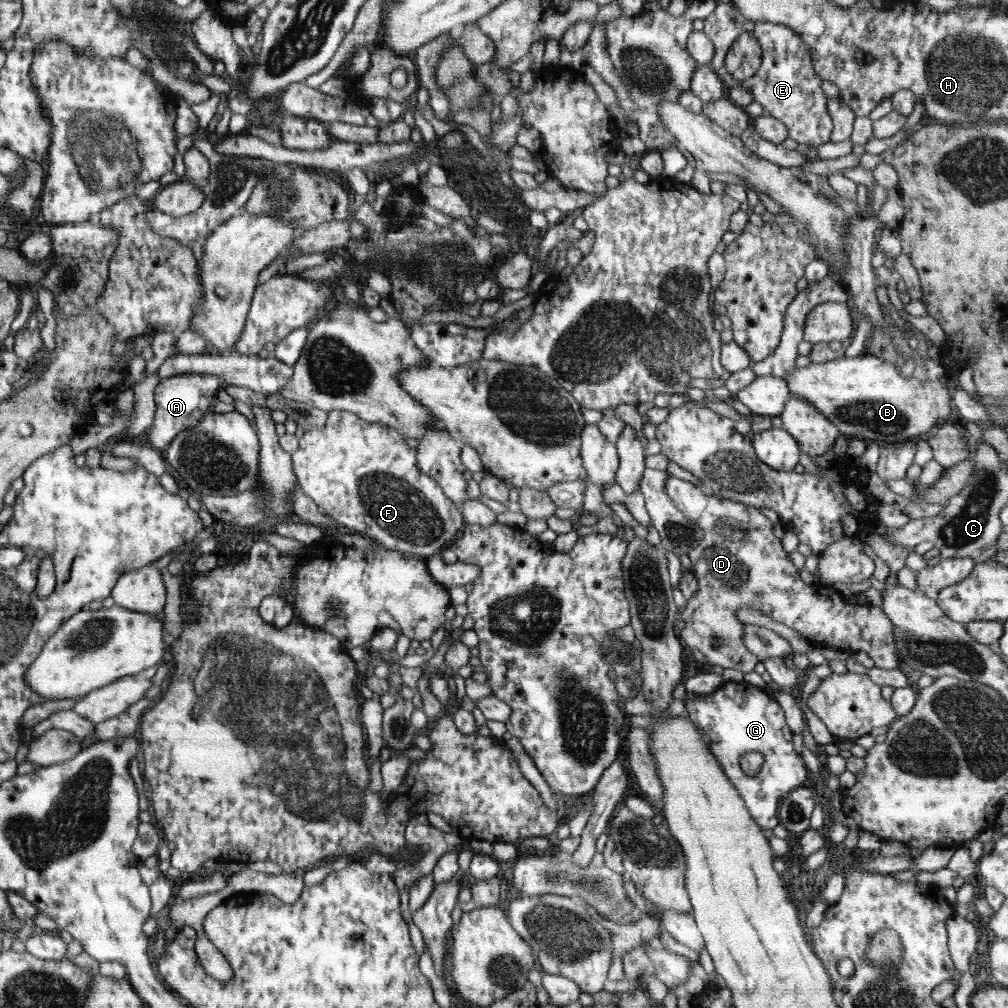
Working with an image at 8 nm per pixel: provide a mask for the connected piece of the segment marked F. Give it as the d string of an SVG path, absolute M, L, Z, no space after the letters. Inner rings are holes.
M330 411L327 416L325 427L322 430L305 431L302 438L299 439L299 448L292 454L293 469L298 480L298 484L302 487L302 492L306 494L326 515L332 517L338 525L346 526L350 532L360 533L369 537L373 542L380 543L383 547L391 551L400 551L410 553L412 555L420 555L428 560L432 555L440 553L442 546L450 540L456 538L456 532L462 530L466 525L461 508L458 504L449 500L442 492L442 487L438 481L429 474L423 473L417 467L417 450L410 447L404 438L399 435L394 428L386 427L378 423L369 423L362 420L350 411Z

